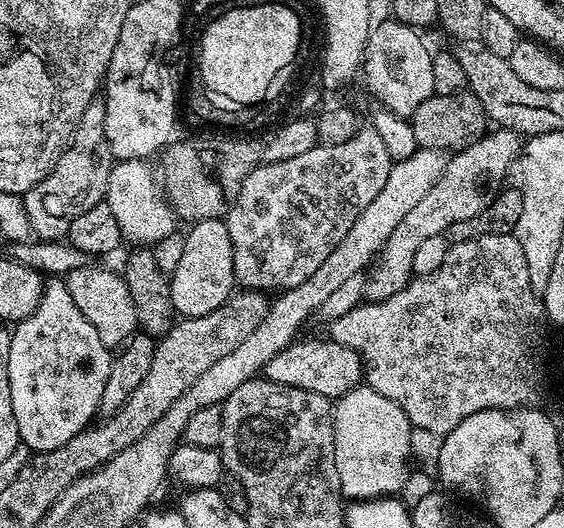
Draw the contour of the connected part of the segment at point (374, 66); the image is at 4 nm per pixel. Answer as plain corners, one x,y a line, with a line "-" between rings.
386,18
374,25
367,36
363,51
362,75
367,75
367,88
382,107
397,116
409,118
425,98
433,95
432,53
427,52
418,31
394,18

